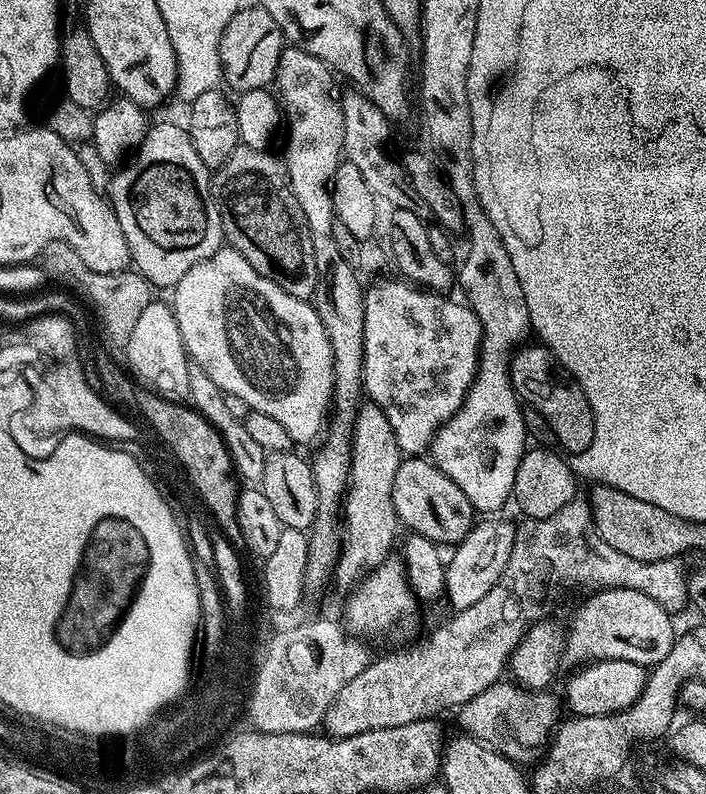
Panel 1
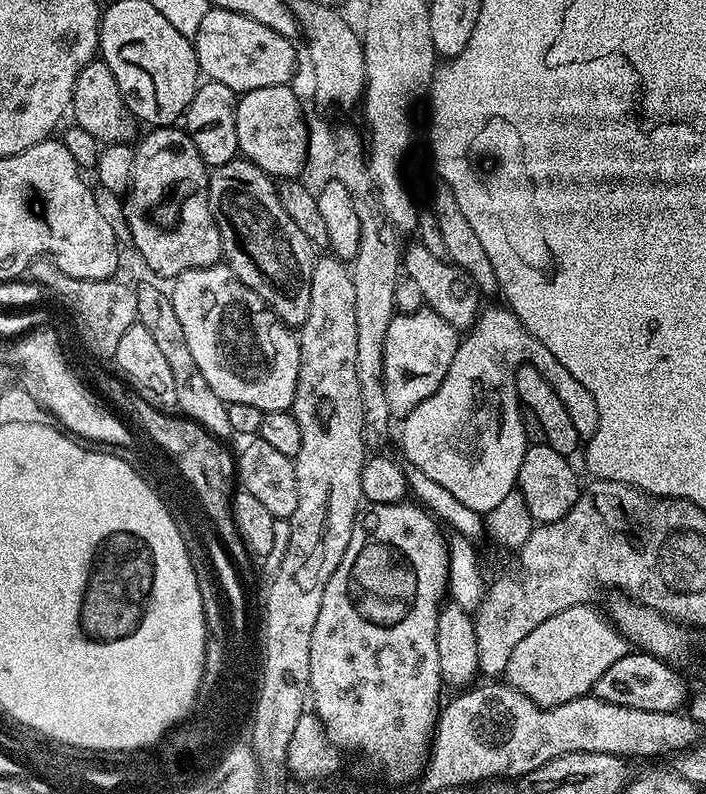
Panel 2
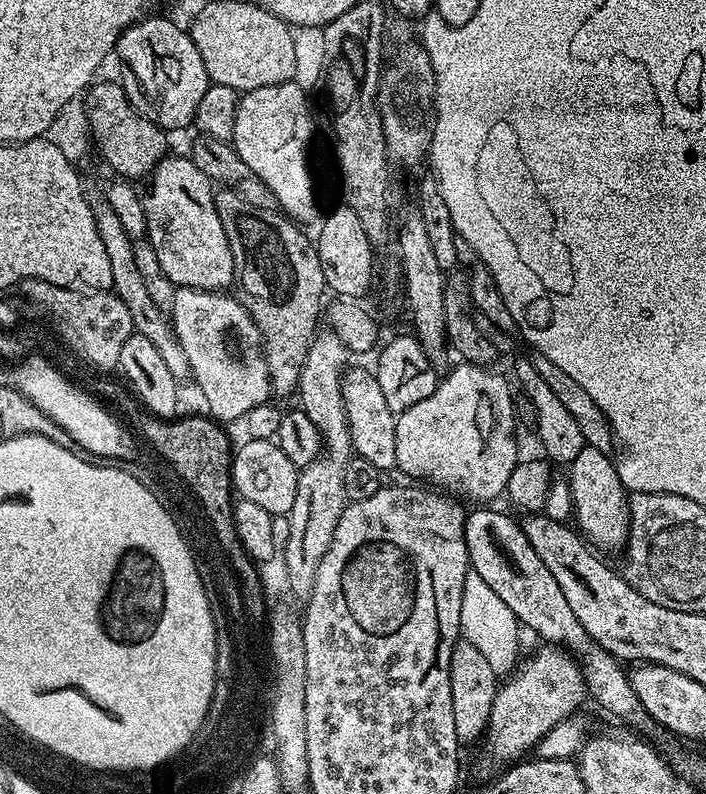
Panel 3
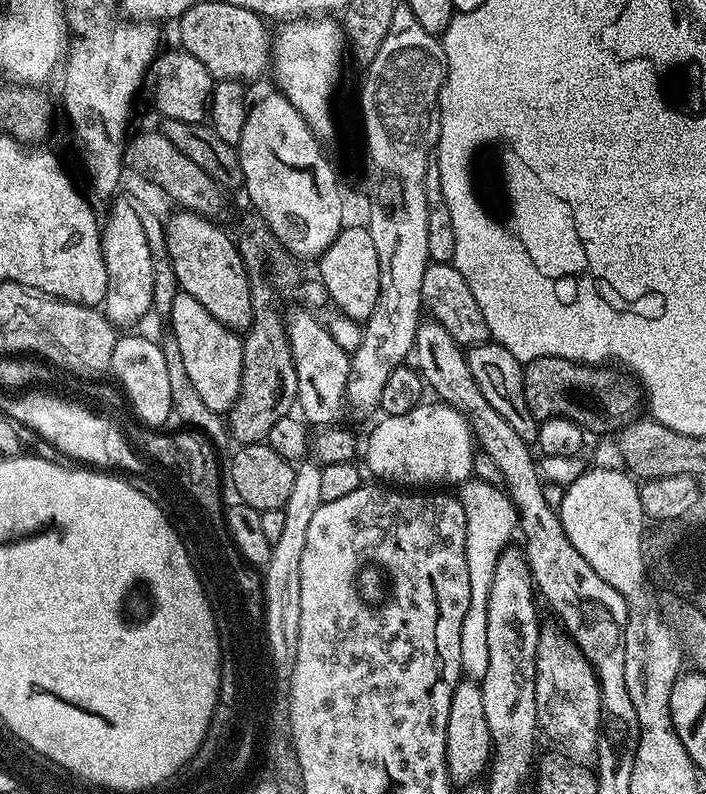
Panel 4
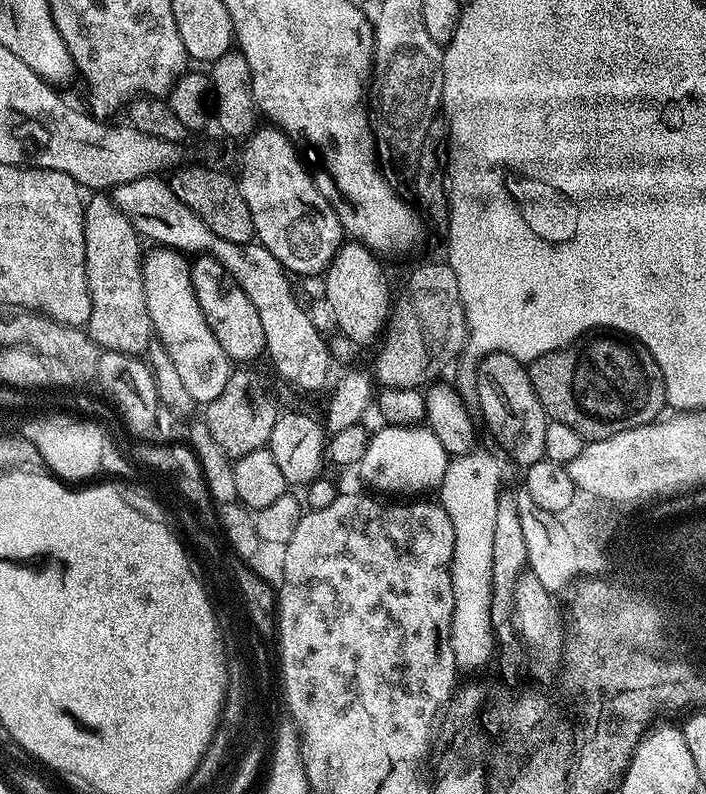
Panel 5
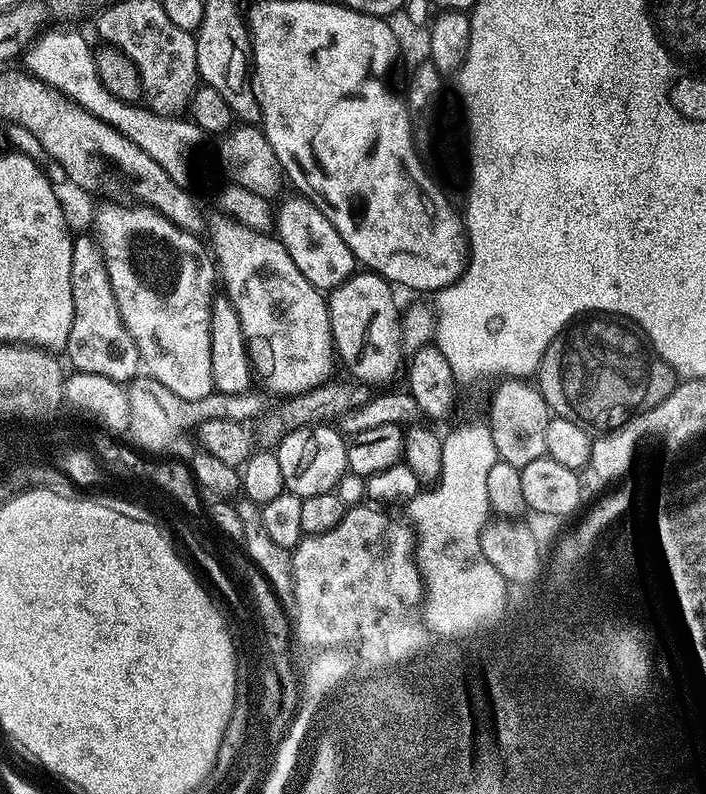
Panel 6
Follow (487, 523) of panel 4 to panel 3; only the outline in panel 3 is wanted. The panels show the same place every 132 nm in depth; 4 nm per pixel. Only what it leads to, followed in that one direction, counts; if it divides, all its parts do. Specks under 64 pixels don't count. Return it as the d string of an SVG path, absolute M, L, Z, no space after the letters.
M469 571L464 583L462 594L462 610L460 611L460 634L463 639L475 646L486 658L486 663L496 672L497 677L504 678L517 667L518 659L521 657L520 632L522 625L517 620L514 610L478 578L478 574Z

